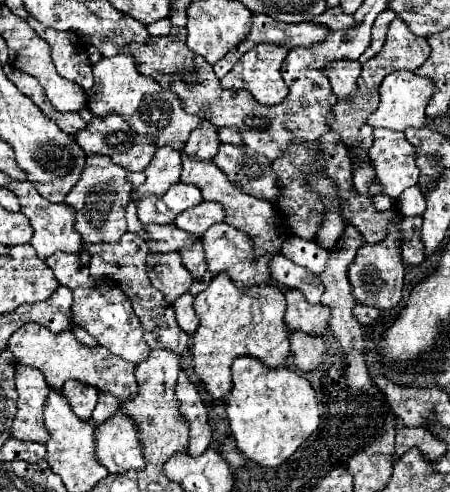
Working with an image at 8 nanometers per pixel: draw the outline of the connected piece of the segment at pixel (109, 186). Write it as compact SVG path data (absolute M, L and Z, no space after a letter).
M89 155L85 169L81 173L79 183L67 193L65 203L77 211L75 229L87 243L103 243L103 241L117 241L119 233L127 231L125 223L125 209L131 195L131 183L127 181L127 171L121 165L115 165L109 157L103 155Z

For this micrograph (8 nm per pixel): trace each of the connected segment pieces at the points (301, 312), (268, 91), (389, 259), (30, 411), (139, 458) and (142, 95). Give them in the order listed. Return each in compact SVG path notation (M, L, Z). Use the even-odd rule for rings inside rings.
M289 289L285 291L287 299L287 311L285 311L285 323L291 331L303 331L311 335L323 335L329 329L329 317L331 309L327 305L313 305L309 303L303 293Z
M255 45L253 49L249 49L235 65L233 69L221 79L223 87L235 87L235 89L249 89L251 95L261 103L261 105L279 105L283 99L287 99L289 89L285 85L285 81L281 79L281 63L287 57L289 49L287 47L277 47L277 45Z
M359 249L355 261L349 267L349 281L353 285L355 299L377 309L393 309L401 301L403 275L405 267L401 249Z
M17 365L15 369L17 387L17 415L13 419L11 437L19 441L35 441L45 445L49 431L43 423L43 405L47 399L47 381L35 367Z
M115 413L109 421L95 427L97 457L109 473L125 473L127 469L143 469L143 445L139 427L133 419Z
M115 55L115 57L103 57L93 65L95 83L91 89L85 91L87 97L87 109L93 113L93 117L105 117L111 113L119 113L139 135L155 137L157 147L173 147L181 149L189 137L189 133L199 127L201 117L185 113L181 109L179 99L163 89L157 81L151 81L151 77L143 77L137 71L137 65L131 55Z

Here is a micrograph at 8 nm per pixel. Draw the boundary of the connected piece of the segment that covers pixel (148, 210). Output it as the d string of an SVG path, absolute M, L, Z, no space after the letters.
M175 183L163 195L147 195L137 201L137 215L143 225L169 225L185 209L203 201L201 191L195 185Z

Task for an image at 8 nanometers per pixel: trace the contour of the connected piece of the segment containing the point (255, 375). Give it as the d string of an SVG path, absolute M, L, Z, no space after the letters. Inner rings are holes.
M241 355L231 365L233 389L227 395L227 417L239 451L263 465L277 467L291 457L321 423L317 393L311 383L289 367L271 369L263 361Z

